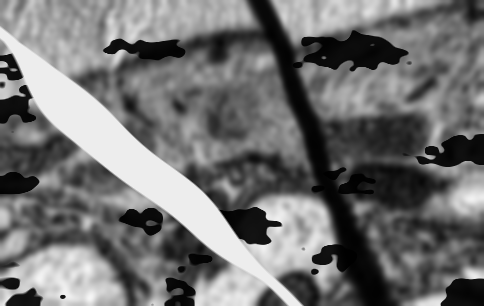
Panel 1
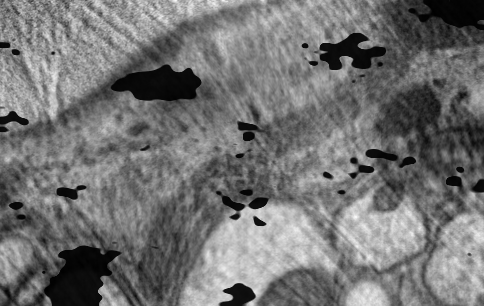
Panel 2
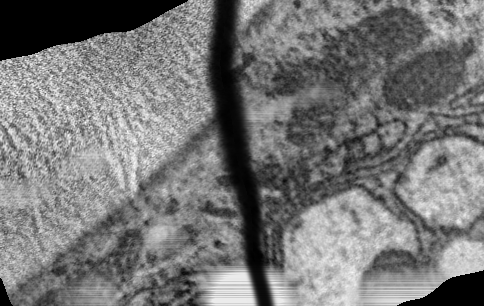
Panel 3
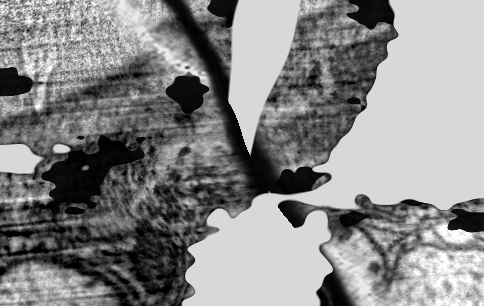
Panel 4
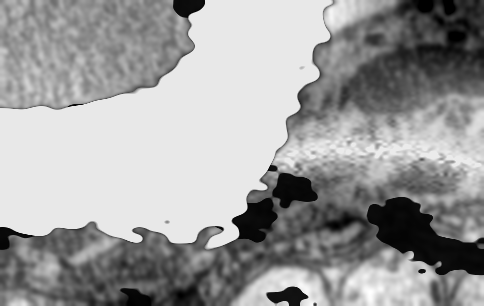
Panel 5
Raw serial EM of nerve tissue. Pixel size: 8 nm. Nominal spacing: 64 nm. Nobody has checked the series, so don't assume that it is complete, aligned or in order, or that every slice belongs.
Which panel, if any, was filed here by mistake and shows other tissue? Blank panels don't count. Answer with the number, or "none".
none

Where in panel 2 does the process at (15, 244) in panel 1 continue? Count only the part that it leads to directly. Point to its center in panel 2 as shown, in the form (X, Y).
(31, 291)

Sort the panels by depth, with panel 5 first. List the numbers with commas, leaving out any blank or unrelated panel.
5, 4, 2, 3, 1

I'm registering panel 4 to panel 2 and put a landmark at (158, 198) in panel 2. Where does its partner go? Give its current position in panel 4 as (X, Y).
(129, 203)

